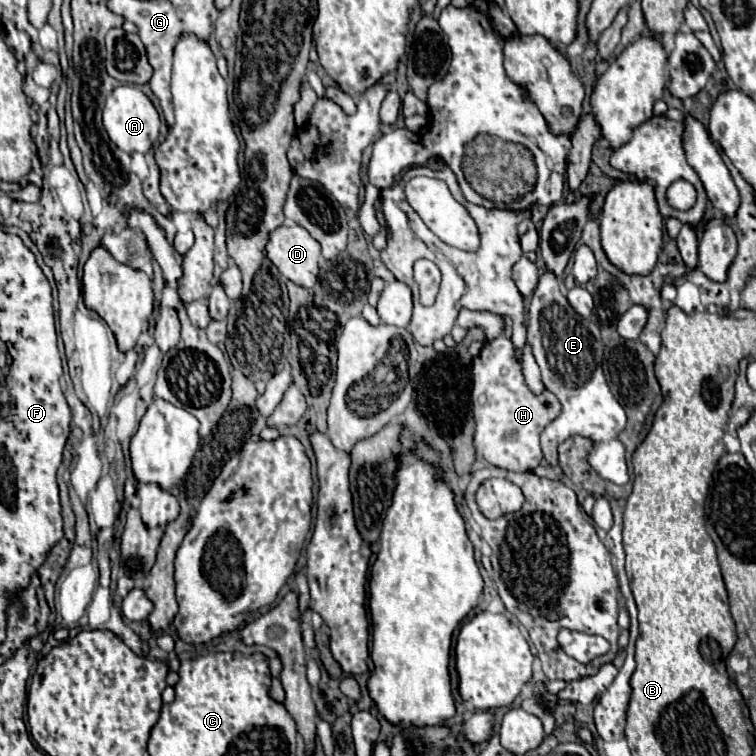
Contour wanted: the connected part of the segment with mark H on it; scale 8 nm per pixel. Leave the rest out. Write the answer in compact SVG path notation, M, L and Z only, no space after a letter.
M506 335L488 341L482 351L474 357L474 387L472 387L472 405L474 405L474 419L476 419L476 437L474 447L480 457L484 457L490 465L508 471L532 471L542 463L542 449L540 449L540 433L544 427L560 413L558 399L544 391L540 397L532 395L532 391L524 383L522 367L514 359L514 345Z

